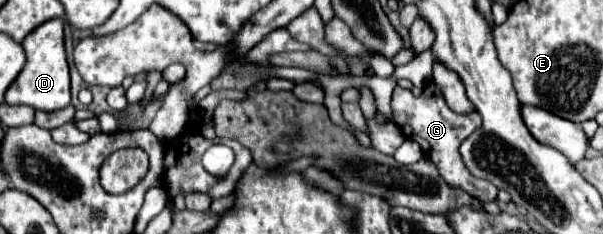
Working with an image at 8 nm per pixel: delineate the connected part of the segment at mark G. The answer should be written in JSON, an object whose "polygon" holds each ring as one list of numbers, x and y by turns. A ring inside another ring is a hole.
{"polygon":[[431,82,421,96,413,96,411,90,403,90,403,88,395,88,393,92,393,122,401,128,403,136,417,142,423,150,423,154,435,162,435,166,439,168,439,174,445,178,447,184,451,186,459,186,463,188,465,192,469,192,471,196,477,196,479,200,485,200,485,202,493,202,497,198,497,188,491,184,491,182,485,182,481,178,473,178,473,174,469,174,469,170,465,168,463,164,463,158,459,154,459,146,461,142,473,132,473,130,479,130,481,128,481,116,479,112,473,112,473,114,455,114,453,110,447,108,439,88]]}

